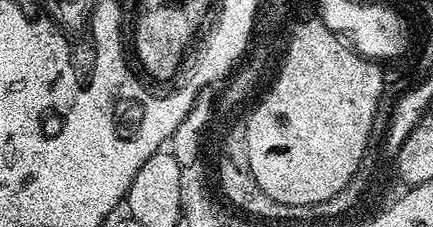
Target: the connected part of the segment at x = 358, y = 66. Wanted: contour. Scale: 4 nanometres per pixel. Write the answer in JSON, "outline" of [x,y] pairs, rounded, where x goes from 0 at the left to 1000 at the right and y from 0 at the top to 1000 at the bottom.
{"outline":[[[723,70],[679,123],[630,383],[577,493],[566,555],[564,709],[587,793],[626,877],[672,907],[727,903],[774,872],[820,775],[852,643],[850,599],[866,577],[861,533],[875,432],[894,392],[871,291],[878,286],[864,260],[827,238],[799,172],[751,119],[739,75]]]}

